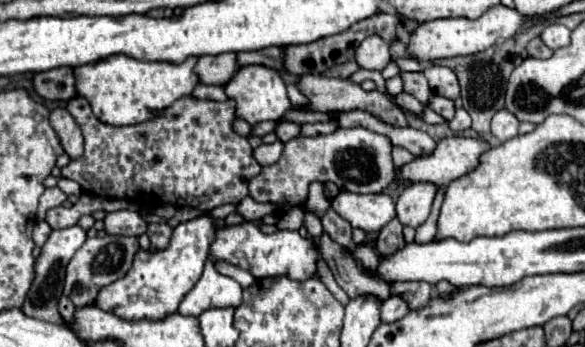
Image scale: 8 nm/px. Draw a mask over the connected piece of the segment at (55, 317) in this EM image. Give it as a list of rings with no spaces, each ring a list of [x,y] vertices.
[[[80,225],[54,229],[50,233],[50,239],[46,241],[46,245],[42,247],[40,257],[36,259],[36,267],[34,267],[36,269],[36,277],[34,277],[32,289],[28,291],[24,307],[22,307],[22,311],[28,317],[40,319],[40,321],[48,321],[48,323],[56,323],[56,325],[64,323],[64,319],[62,319],[62,315],[58,311],[58,299],[62,295],[62,285],[64,285],[64,269],[66,269],[70,257],[82,247],[84,239],[86,239],[86,231]]]

